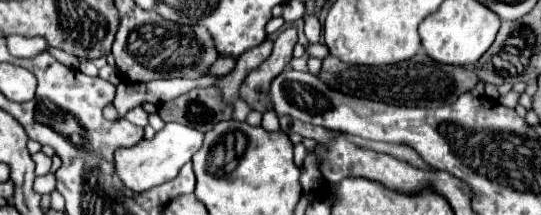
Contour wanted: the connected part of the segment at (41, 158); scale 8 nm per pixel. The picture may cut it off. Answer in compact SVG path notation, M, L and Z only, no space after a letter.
M38 151L36 155L32 155L32 159L36 163L36 175L46 175L48 169L50 169L50 165L52 165L50 157L46 157L42 151Z

